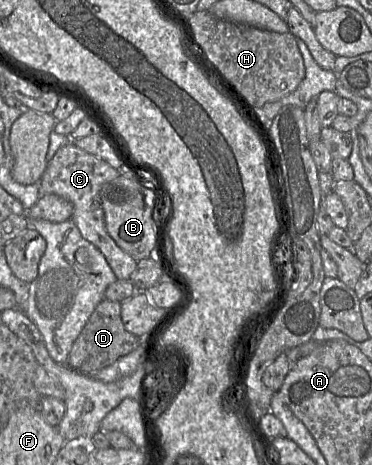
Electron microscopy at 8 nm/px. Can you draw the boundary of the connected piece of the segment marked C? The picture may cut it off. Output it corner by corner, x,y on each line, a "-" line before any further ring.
71,141
60,148
48,162
47,168
40,179
39,197
56,194
70,201
73,204
72,219
82,237
92,243
104,255
118,280
130,280
136,269
137,261
124,252
108,234
100,198
102,186
120,175
120,170
77,147

